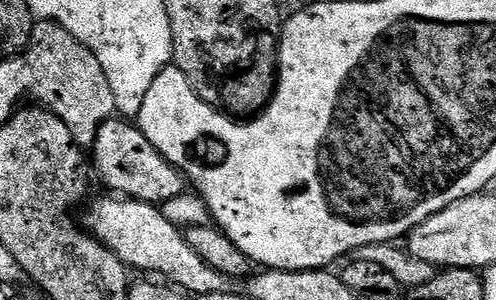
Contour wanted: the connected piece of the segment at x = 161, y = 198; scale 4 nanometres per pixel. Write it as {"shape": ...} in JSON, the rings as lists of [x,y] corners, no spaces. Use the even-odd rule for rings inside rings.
{"shape":[[[124,118],[107,120],[100,127],[90,146],[90,164],[96,167],[97,178],[108,187],[105,189],[121,198],[163,206],[186,192],[183,174],[150,144],[150,138],[135,123]]]}

